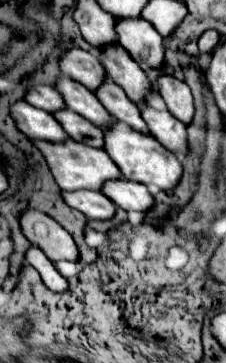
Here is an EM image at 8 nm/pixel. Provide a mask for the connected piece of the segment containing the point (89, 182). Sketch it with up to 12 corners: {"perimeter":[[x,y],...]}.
{"perimeter":[[34,140],[62,190],[122,178],[104,150]]}

